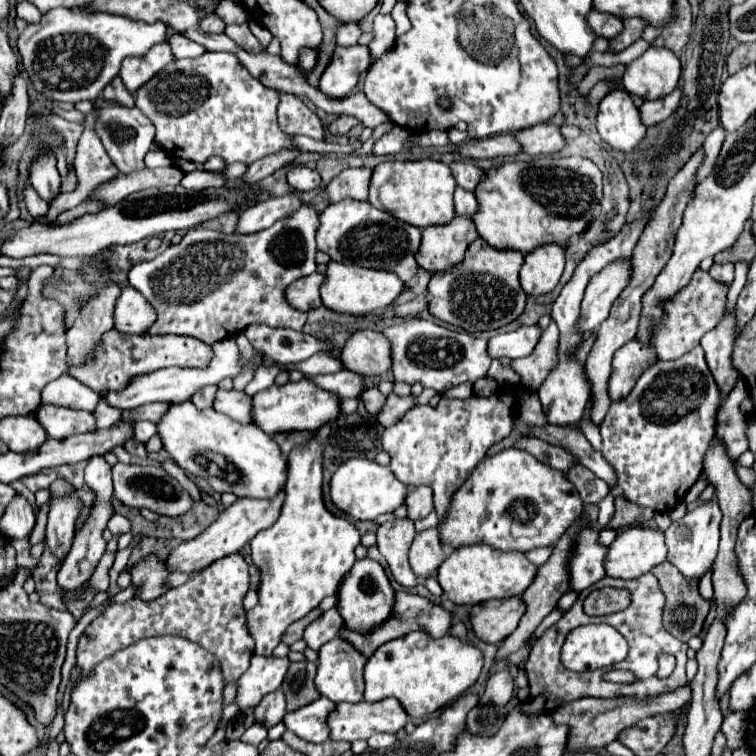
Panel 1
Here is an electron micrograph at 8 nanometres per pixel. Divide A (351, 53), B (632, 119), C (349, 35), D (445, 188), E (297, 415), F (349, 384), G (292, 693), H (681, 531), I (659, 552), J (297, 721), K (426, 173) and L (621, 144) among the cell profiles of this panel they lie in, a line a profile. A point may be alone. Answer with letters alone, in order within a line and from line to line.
A
B L
C
D K
E
F
G
H
I
J

